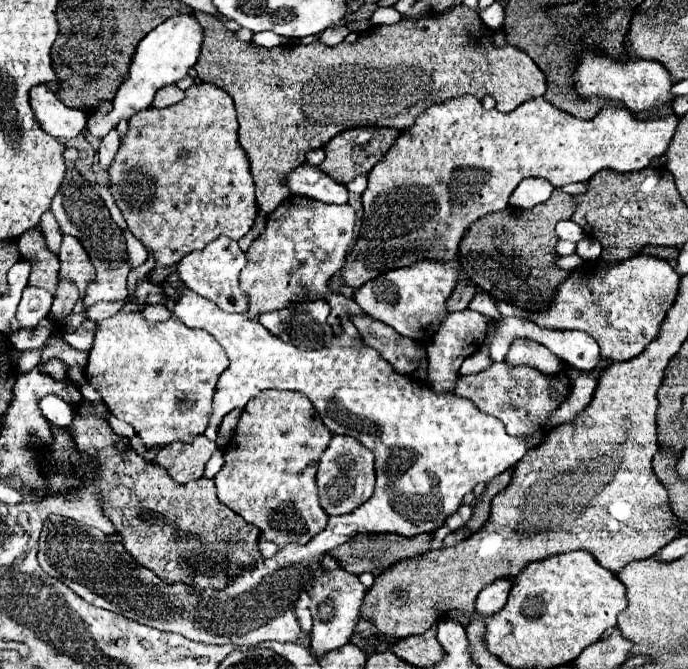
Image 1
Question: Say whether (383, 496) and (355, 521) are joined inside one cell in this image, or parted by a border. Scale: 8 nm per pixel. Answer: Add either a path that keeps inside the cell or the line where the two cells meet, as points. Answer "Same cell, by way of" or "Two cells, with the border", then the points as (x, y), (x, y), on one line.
Same cell, by way of (365, 520)

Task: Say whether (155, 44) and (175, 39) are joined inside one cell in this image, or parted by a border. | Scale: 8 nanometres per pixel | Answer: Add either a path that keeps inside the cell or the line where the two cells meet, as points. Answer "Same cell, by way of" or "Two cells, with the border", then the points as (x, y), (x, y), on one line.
Same cell, by way of (165, 37)

